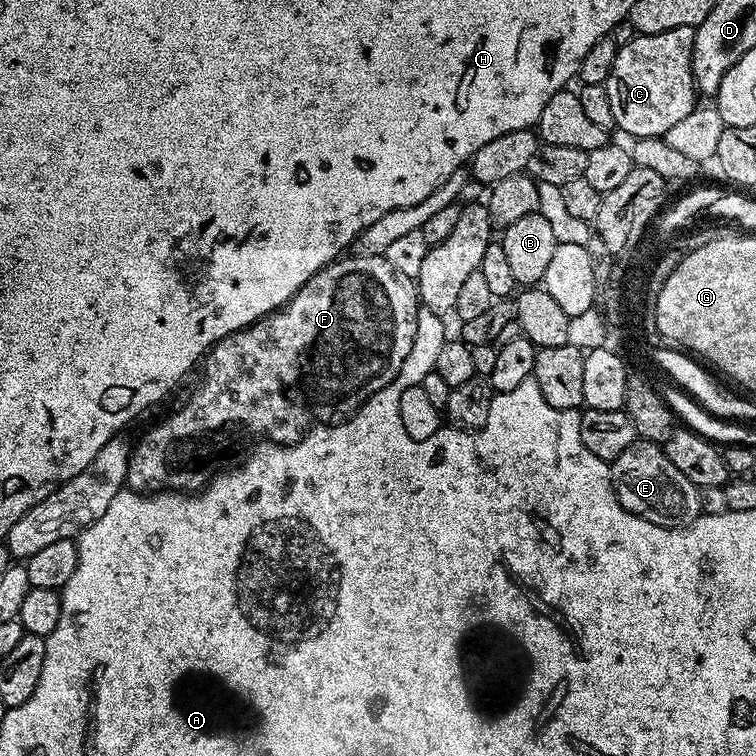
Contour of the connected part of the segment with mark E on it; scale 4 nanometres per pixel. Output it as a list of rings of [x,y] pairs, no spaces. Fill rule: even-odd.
[[[638,438],[630,446],[626,446],[626,450],[622,450],[622,454],[618,454],[616,460],[611,461],[610,467],[612,485],[618,502],[630,514],[646,518],[646,522],[654,522],[654,526],[663,528],[684,528],[702,515],[696,484],[690,482],[690,478],[686,478],[686,474],[682,474],[682,470],[678,470],[678,466],[674,466],[674,462],[670,462],[670,458],[664,453],[661,445],[651,444],[649,440]]]

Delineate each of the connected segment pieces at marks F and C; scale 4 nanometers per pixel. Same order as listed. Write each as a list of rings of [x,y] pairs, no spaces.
[[[348,254],[343,258],[333,260],[321,272],[316,272],[312,275],[283,308],[273,312],[271,316],[265,319],[256,321],[255,324],[250,325],[244,331],[235,332],[233,336],[228,336],[226,339],[219,340],[212,345],[210,354],[205,355],[202,360],[204,377],[201,378],[200,385],[185,398],[184,405],[181,408],[174,409],[165,420],[158,421],[153,428],[146,429],[141,434],[140,441],[131,445],[132,457],[128,463],[127,487],[145,494],[151,494],[157,490],[195,494],[205,487],[213,476],[225,471],[227,464],[224,463],[231,456],[238,455],[237,457],[239,457],[245,451],[244,444],[249,443],[248,445],[251,445],[253,442],[296,444],[313,425],[327,426],[341,420],[347,420],[374,393],[382,390],[392,380],[399,377],[402,370],[402,362],[408,360],[410,346],[414,346],[416,323],[418,322],[418,314],[421,311],[422,305],[416,290],[415,279],[406,274],[398,274],[398,270],[394,270],[394,266],[390,266],[390,262],[384,259],[383,256],[362,258],[361,256]]]
[[[678,26],[662,34],[633,35],[630,42],[617,47],[614,66],[608,75],[606,87],[610,94],[610,107],[614,109],[614,122],[619,131],[629,132],[629,137],[632,138],[642,136],[662,138],[670,130],[670,126],[676,125],[681,118],[686,118],[686,114],[690,114],[698,107],[698,93],[692,73],[692,51],[695,37],[695,28]]]

